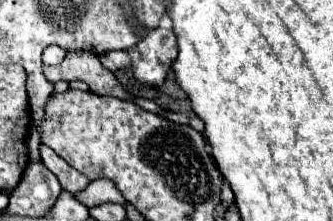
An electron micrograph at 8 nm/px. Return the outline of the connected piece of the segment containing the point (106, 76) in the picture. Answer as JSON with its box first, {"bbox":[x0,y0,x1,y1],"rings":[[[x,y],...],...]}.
{"bbox":[44,53,132,101],"rings":[[[66,53],[64,61],[56,67],[44,67],[46,79],[56,83],[56,81],[72,81],[72,79],[82,79],[90,85],[90,91],[96,95],[112,95],[118,99],[130,101],[132,95],[124,91],[124,87],[118,83],[116,75],[102,67],[100,59],[92,53]]]}

